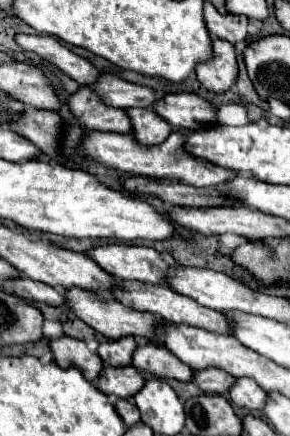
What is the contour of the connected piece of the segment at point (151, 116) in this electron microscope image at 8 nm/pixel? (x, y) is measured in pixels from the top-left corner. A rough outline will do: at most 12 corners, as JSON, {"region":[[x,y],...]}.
{"region":[[152,108],[126,112],[142,144],[162,144],[174,130]]}

